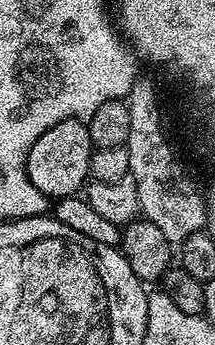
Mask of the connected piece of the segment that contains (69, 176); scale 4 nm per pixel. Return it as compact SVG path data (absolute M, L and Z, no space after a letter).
M78 119L61 121L57 125L53 125L53 129L41 133L41 137L37 137L33 149L29 149L27 158L29 181L33 181L35 188L51 201L74 195L88 182L91 174L92 150L86 122Z

